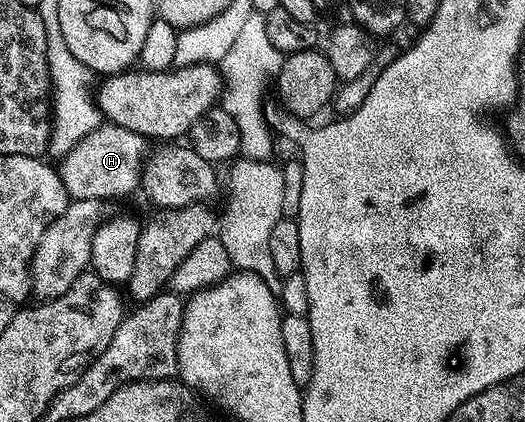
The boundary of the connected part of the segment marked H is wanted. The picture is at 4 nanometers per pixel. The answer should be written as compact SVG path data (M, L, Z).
M105 122L90 132L62 161L64 187L72 199L120 199L141 186L146 168L144 154L150 146L145 136Z

